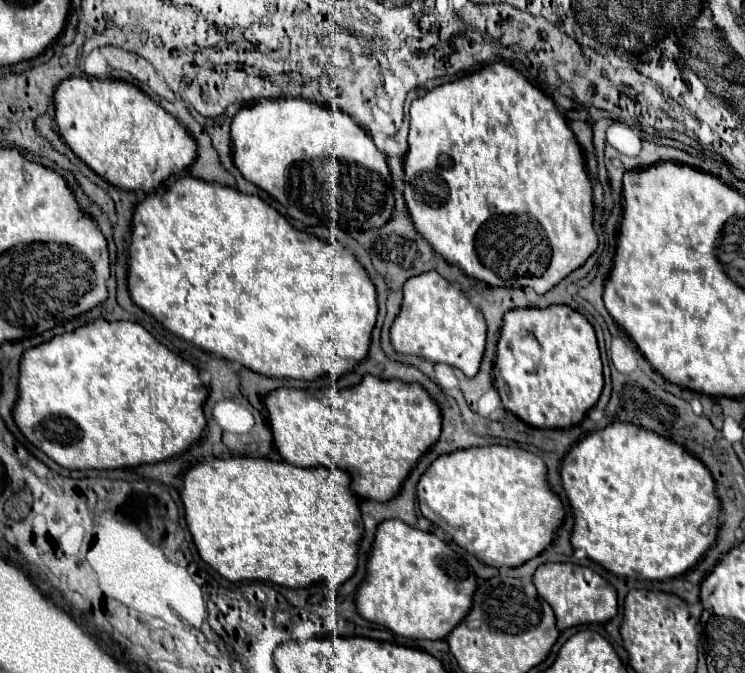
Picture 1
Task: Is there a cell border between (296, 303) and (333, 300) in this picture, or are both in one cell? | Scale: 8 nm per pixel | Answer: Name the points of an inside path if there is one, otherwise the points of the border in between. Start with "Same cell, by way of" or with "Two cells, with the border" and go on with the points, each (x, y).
Same cell, by way of (317, 304)

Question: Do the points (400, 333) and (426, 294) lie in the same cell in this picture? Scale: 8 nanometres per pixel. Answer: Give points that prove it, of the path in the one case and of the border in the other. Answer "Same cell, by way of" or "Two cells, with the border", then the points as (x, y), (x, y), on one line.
Same cell, by way of (415, 317), (424, 307)

